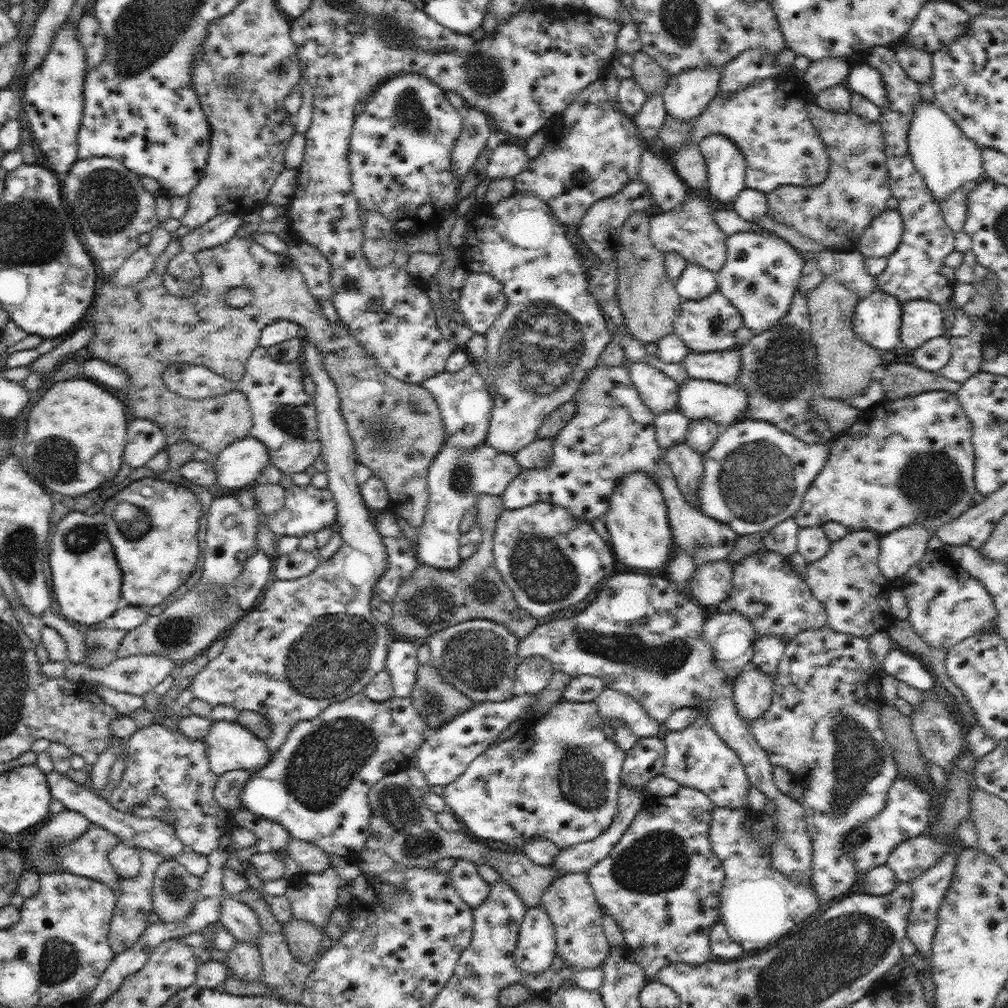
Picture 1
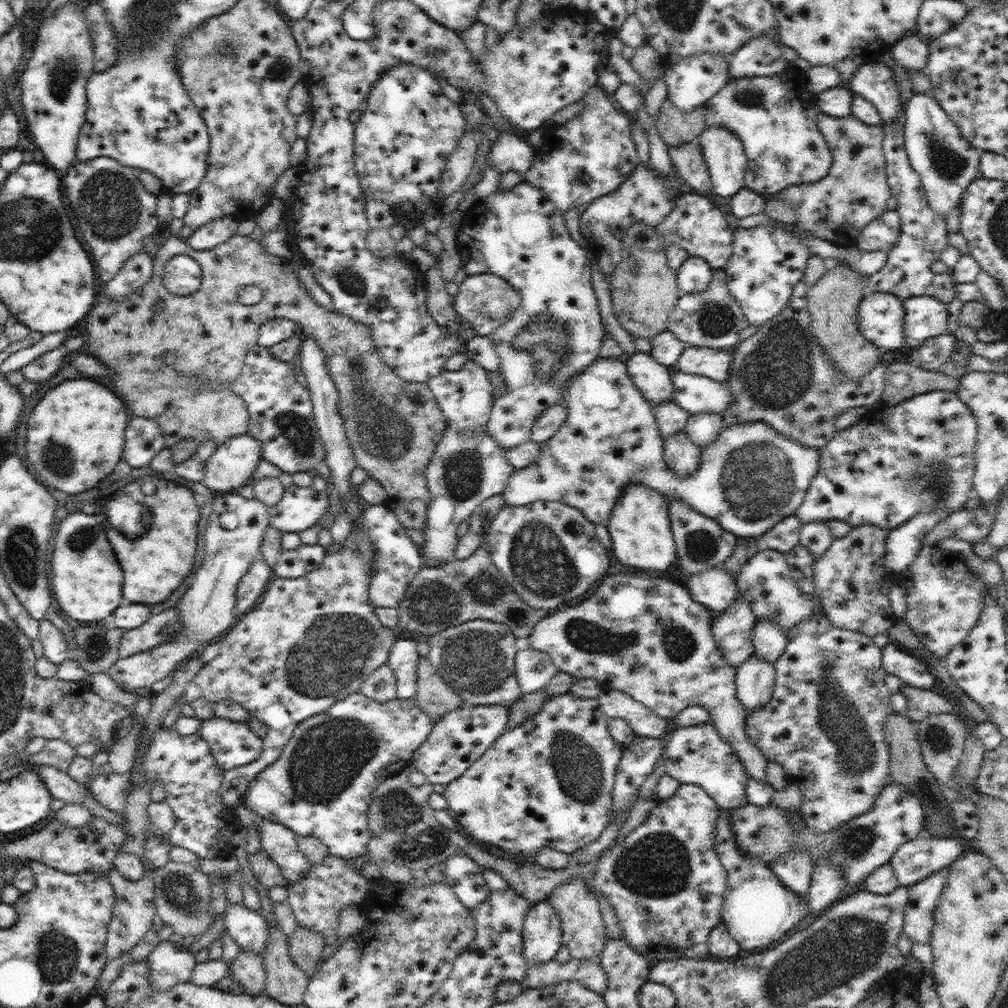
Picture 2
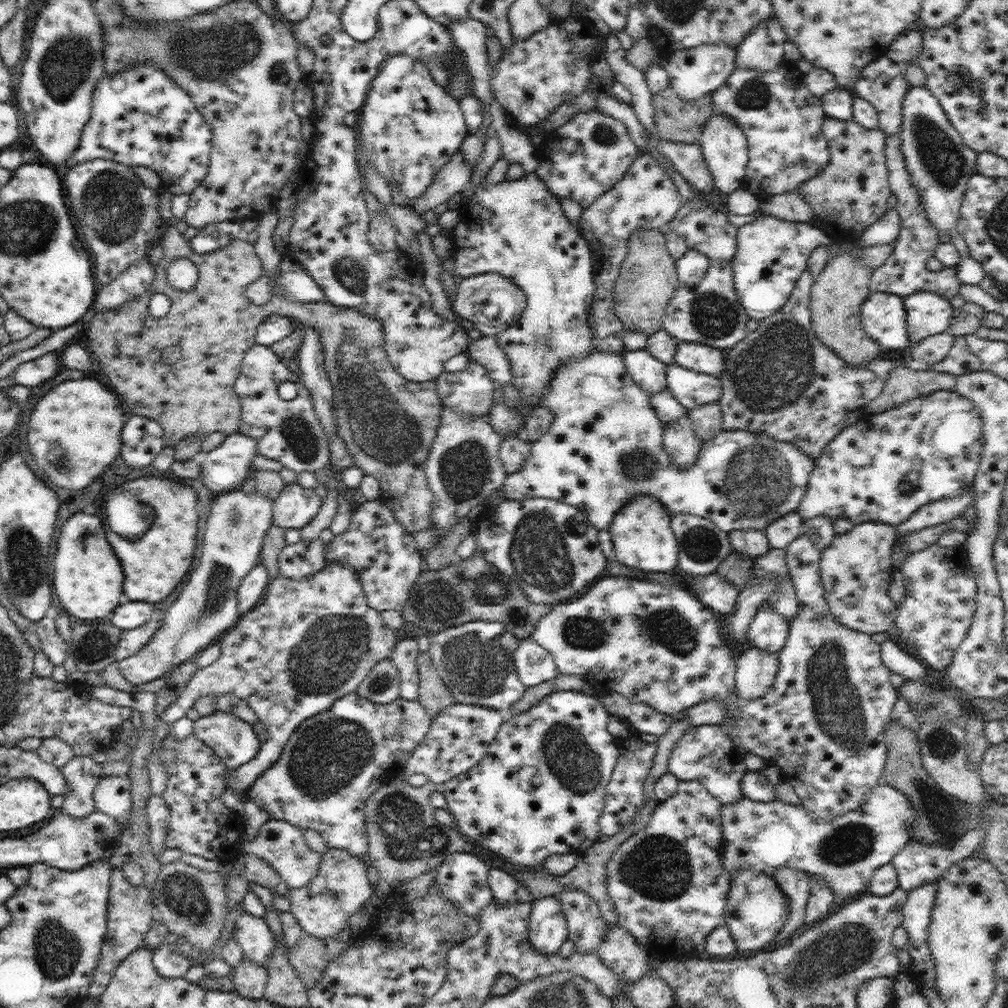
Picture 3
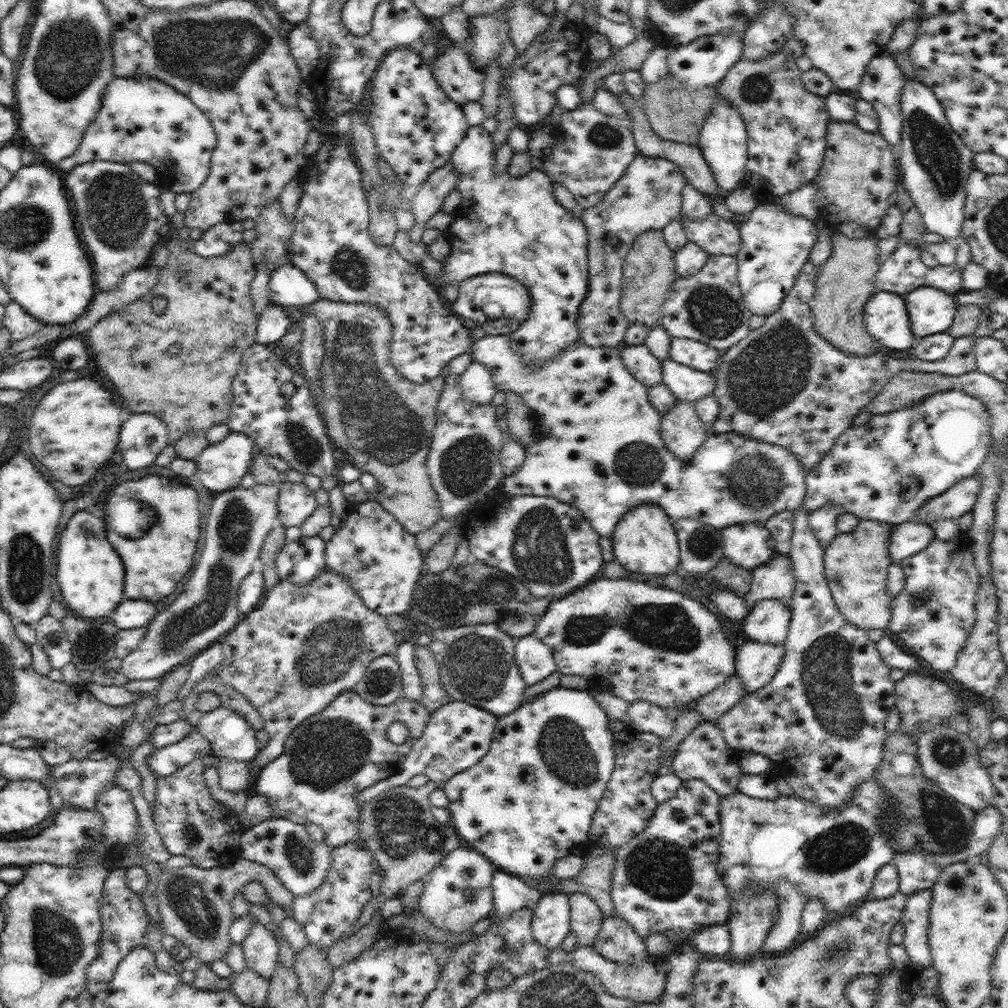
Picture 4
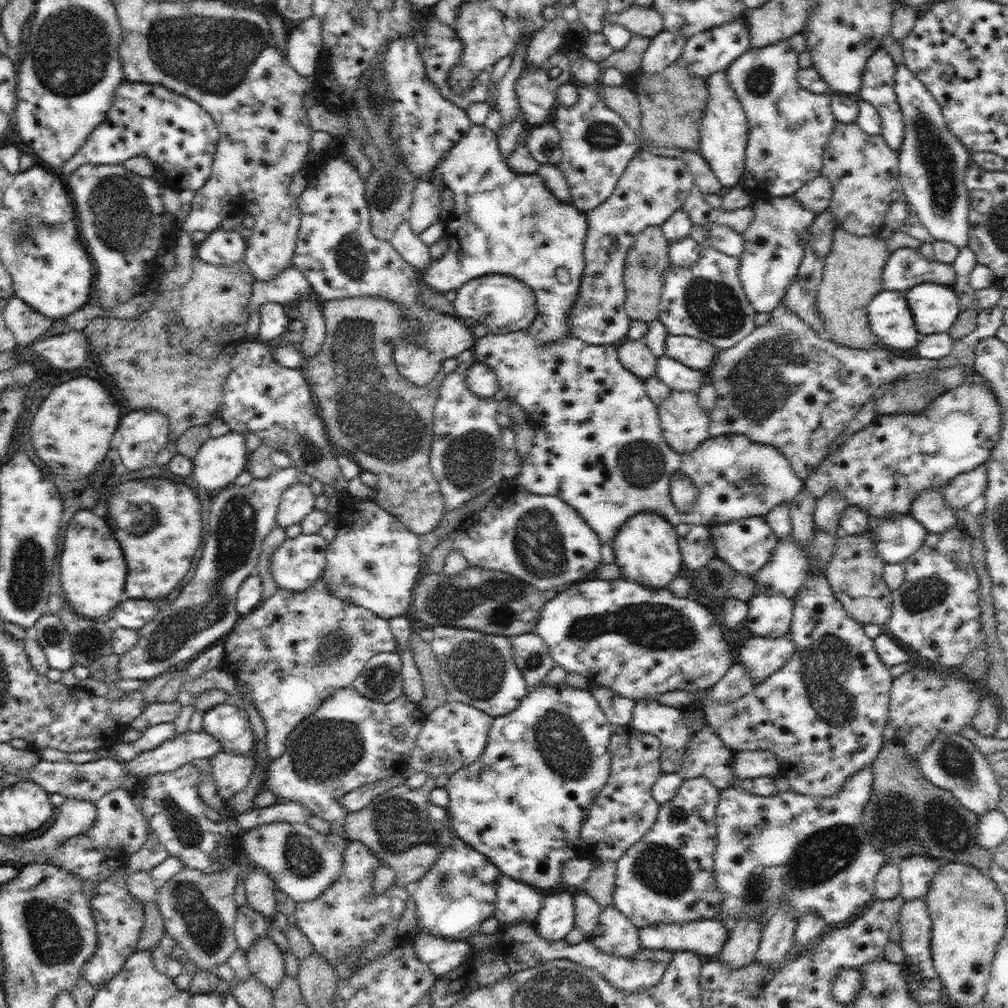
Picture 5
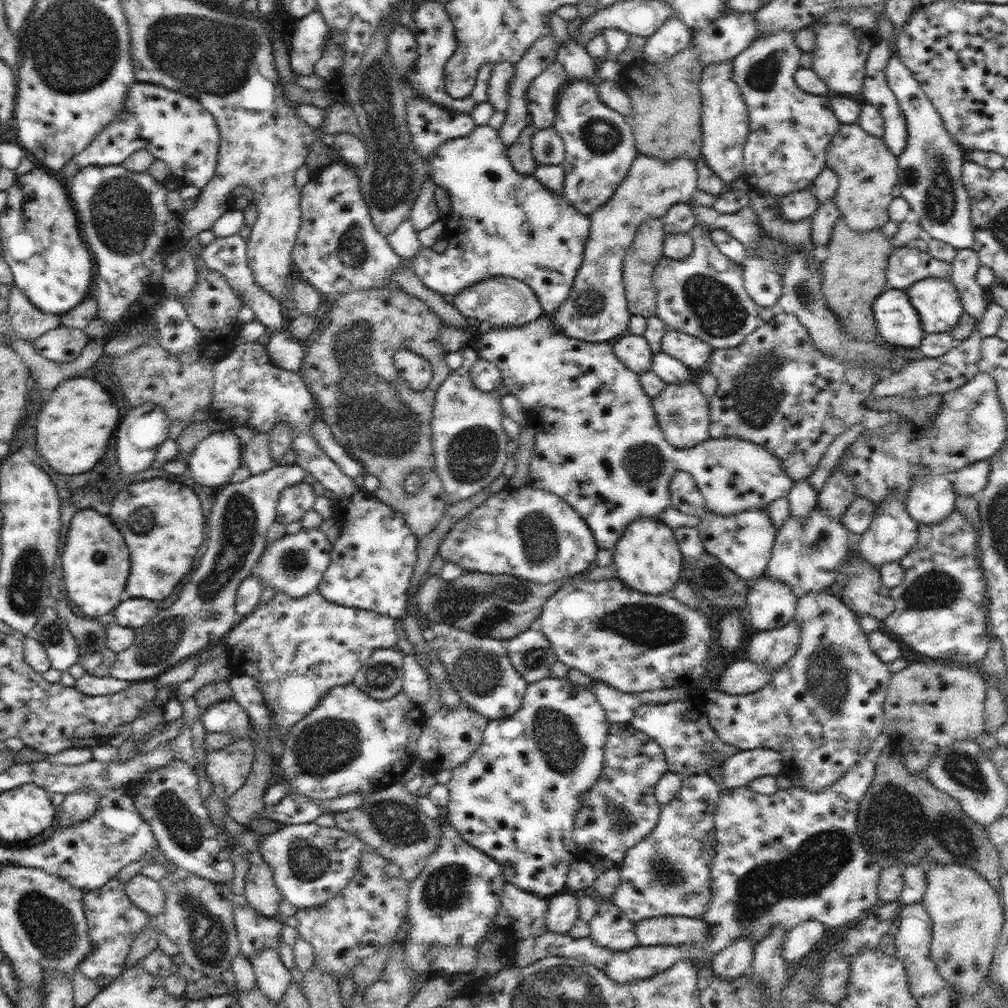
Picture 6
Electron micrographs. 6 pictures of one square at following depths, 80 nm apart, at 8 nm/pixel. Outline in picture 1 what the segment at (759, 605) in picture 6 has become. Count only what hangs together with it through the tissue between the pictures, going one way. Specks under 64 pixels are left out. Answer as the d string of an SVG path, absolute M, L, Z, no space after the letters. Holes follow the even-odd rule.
M763 634L757 637L753 647L751 662L758 666L758 670L774 678L786 648L785 642L775 634Z

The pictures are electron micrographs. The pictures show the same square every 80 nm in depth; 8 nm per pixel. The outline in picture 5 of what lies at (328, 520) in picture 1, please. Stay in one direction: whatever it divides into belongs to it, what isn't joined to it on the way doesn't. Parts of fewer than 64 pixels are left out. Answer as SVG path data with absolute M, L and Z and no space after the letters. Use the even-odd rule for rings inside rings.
M296 481L282 493L277 523L283 527L301 523L314 509L315 494L308 485Z

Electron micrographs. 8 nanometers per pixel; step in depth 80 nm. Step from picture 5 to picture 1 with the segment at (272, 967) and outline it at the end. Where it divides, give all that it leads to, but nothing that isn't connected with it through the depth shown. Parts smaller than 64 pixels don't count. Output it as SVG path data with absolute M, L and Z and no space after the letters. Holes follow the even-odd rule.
M236 894L224 895L219 924L228 929L236 942L253 942L257 946L260 927L256 913Z

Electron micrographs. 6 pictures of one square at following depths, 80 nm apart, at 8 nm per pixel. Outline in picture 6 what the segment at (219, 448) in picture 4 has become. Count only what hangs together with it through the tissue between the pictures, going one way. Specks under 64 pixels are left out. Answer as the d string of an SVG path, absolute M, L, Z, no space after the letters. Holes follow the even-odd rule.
M232 428L214 431L186 456L188 474L198 484L225 486L243 462L243 445Z

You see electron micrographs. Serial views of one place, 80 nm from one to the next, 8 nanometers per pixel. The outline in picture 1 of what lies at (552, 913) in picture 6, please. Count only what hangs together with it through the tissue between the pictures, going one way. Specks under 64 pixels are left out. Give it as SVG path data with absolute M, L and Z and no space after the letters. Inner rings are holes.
M543 906L526 909L513 957L524 975L544 972L557 957L554 925Z

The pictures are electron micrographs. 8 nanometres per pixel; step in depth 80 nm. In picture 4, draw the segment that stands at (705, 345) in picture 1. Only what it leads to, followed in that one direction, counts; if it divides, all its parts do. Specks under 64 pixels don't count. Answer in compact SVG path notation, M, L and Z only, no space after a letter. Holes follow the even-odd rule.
M709 255L706 265L696 274L690 274L688 277L680 277L672 283L672 289L668 293L666 301L660 312L661 325L668 335L676 338L690 338L703 342L717 348L720 352L732 348L737 342L740 342L751 332L750 320L754 316L751 310L748 310L740 286L738 283L738 258L726 255Z

